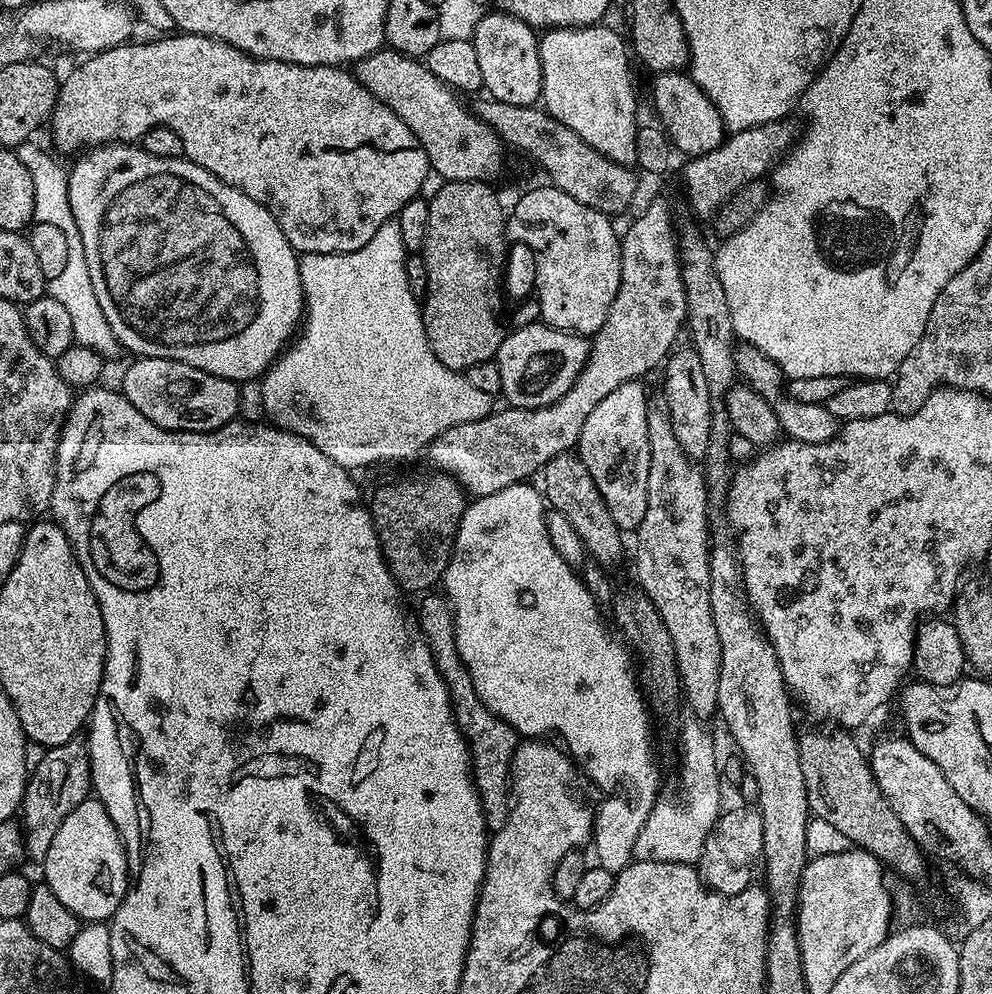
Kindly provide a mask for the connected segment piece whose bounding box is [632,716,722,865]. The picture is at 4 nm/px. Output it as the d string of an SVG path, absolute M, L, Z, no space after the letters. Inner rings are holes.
M688 716L680 730L682 766L678 792L672 798L659 797L650 817L639 831L632 850L635 861L678 862L695 865L704 849L706 838L722 814L720 808L720 766L714 740L699 717Z

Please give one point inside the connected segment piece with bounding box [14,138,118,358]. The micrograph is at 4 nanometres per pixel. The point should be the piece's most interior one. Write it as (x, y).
(73, 288)

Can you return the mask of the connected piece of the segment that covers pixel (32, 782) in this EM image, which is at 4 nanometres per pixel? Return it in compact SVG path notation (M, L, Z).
M83 739L62 742L62 746L54 746L45 751L42 762L38 762L28 777L28 784L24 788L24 803L18 809L24 833L24 855L29 861L43 862L54 834L58 834L58 826L62 826L62 818L66 818L74 806L89 799L91 792L92 771L88 746Z

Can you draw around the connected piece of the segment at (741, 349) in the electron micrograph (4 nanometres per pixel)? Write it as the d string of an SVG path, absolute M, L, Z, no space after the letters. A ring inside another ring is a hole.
M741 343L737 347L736 370L742 377L743 383L758 394L762 394L762 398L766 398L766 402L770 402L774 414L778 414L780 429L787 437L798 442L817 444L818 442L833 440L837 432L840 431L841 421L837 420L825 405L807 404L801 400L795 400L793 396L789 396L786 391L784 373L781 372L779 366L773 360L766 358L766 354L762 354L756 348L751 348L745 343Z

